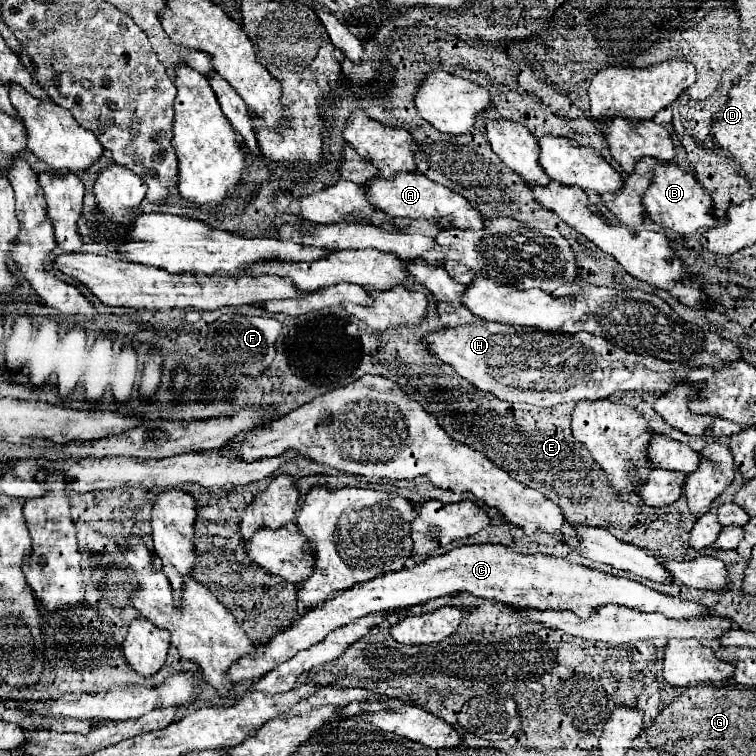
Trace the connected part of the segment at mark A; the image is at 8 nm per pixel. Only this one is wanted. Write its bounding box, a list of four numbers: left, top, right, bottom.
[364,173,482,229]

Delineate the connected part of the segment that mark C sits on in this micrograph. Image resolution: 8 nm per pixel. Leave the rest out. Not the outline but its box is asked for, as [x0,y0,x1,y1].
[228,545,710,683]

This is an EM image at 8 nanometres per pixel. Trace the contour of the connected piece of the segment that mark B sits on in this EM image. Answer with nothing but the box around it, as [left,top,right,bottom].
[642,161,718,235]

